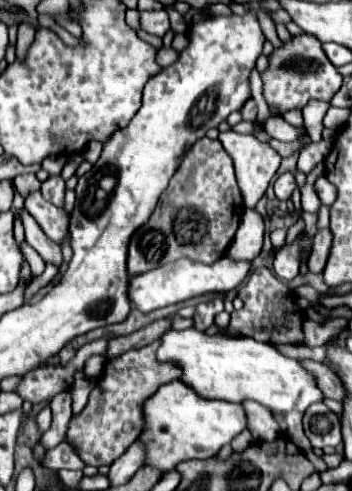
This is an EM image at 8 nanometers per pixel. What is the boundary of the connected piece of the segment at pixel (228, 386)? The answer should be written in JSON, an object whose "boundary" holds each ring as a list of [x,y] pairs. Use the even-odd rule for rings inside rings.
{"boundary":[[[195,328],[189,330],[169,330],[161,338],[161,346],[157,350],[159,362],[175,362],[181,370],[181,382],[195,388],[195,392],[203,398],[225,400],[225,402],[245,402],[255,400],[273,410],[277,422],[281,424],[283,434],[299,446],[316,470],[327,471],[322,458],[313,452],[307,436],[303,434],[303,414],[315,404],[323,402],[325,394],[319,390],[315,376],[295,358],[281,354],[275,346],[255,342],[253,338],[229,338],[229,336],[209,336]]]}

